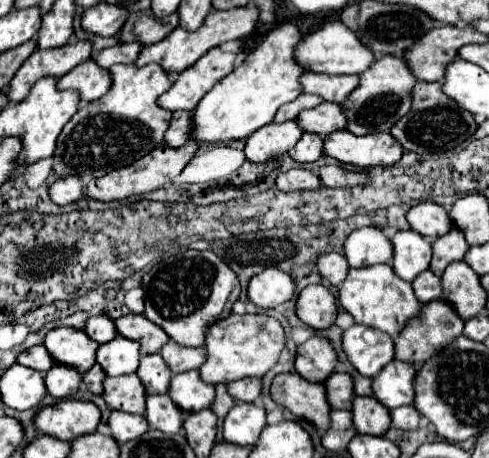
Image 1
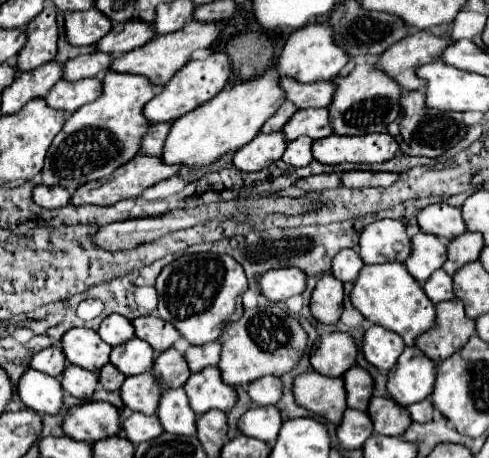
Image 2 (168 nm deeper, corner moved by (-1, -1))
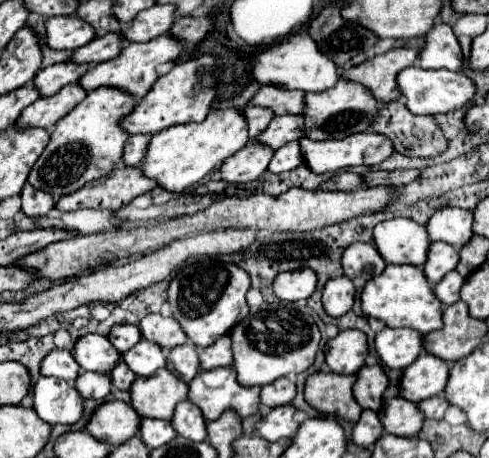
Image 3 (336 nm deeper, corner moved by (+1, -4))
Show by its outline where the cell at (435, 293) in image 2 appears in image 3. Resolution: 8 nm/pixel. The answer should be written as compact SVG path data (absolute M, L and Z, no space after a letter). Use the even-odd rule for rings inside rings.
M450 271L444 275L444 279L434 287L434 295L440 303L444 305L452 305L456 301L460 301L460 287L462 287L464 279L456 273L456 271Z

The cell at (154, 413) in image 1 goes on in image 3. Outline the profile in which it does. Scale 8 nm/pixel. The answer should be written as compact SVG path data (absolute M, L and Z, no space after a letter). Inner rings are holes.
M188 399L180 401L176 405L170 423L172 423L174 431L184 439L190 439L190 441L206 439L206 421L204 421L200 409L194 403L190 403Z

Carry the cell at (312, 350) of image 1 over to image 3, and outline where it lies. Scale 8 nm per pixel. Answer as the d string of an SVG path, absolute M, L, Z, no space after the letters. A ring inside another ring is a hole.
M354 329L340 331L334 339L328 341L326 363L334 373L354 375L360 371L366 357L368 357L368 343L362 331Z

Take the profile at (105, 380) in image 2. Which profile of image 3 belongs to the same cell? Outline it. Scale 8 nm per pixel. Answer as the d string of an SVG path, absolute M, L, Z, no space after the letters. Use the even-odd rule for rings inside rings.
M118 363L118 367L114 367L114 371L110 373L110 379L112 379L112 385L120 391L128 391L132 381L136 379L136 375L126 367L126 363Z

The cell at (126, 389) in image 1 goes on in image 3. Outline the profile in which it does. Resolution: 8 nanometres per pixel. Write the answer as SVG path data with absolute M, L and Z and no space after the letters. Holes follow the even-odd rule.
M162 369L150 377L136 377L130 387L130 405L140 417L170 419L178 401L186 399L188 385Z

